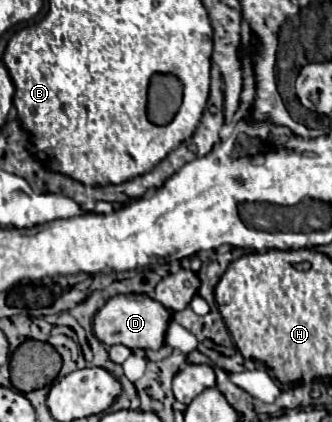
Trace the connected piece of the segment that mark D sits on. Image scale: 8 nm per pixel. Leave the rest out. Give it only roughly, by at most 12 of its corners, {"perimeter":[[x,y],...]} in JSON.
{"perimeter":[[117,294],[93,316],[105,346],[163,346],[169,310]]}

